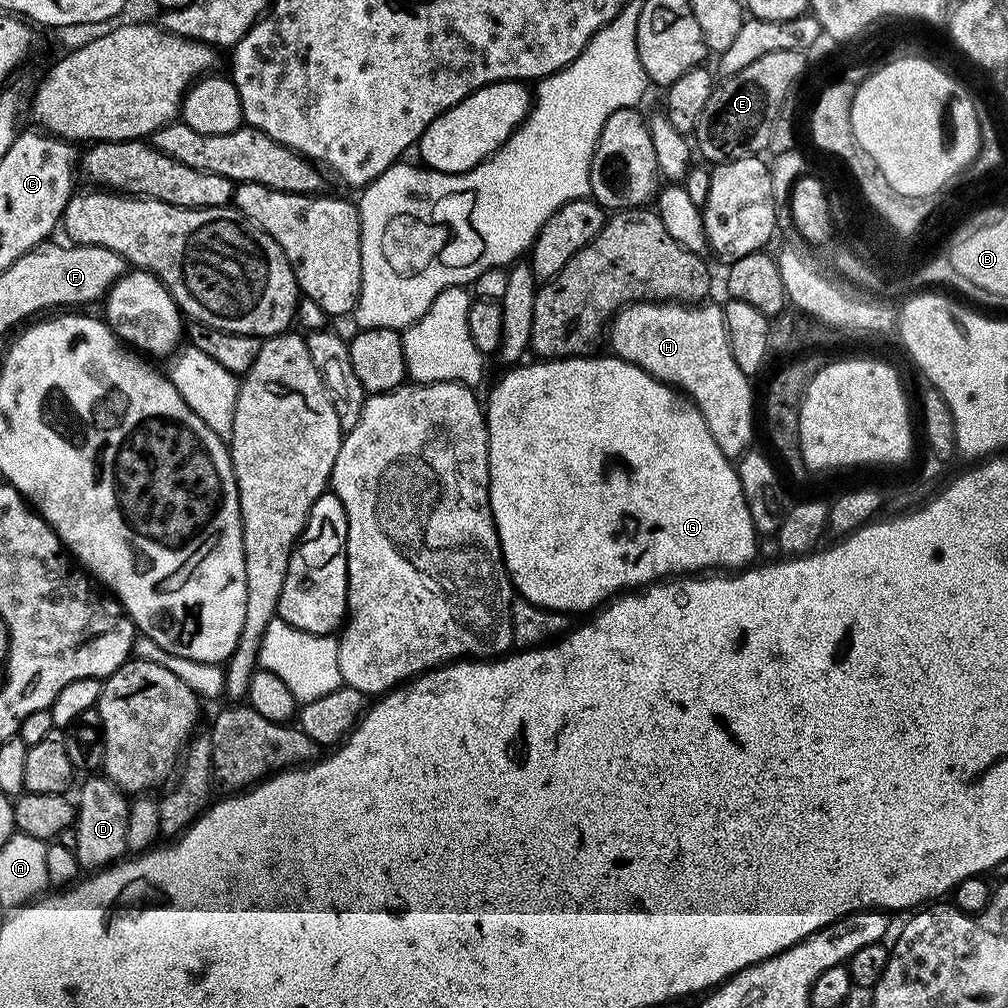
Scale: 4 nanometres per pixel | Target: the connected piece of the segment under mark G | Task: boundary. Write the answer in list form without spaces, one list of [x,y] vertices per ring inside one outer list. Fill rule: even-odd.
[[[600,355],[544,358],[536,362],[540,364],[524,362],[509,367],[505,371],[508,373],[493,386],[488,400],[486,396],[488,497],[508,577],[512,579],[513,589],[523,599],[540,608],[565,614],[591,613],[629,590],[640,590],[665,578],[683,578],[689,574],[704,574],[709,570],[740,570],[751,565],[758,556],[758,533],[750,518],[736,464],[724,456],[722,450],[718,450],[718,442],[714,442],[696,405],[677,389],[656,380],[619,356]]]

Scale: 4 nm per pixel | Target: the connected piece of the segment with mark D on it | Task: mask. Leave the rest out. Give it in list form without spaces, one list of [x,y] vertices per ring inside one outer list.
[[[97,774],[80,788],[80,804],[75,805],[74,827],[78,834],[78,846],[74,850],[81,869],[99,870],[117,863],[128,852],[126,846],[126,818],[129,801],[125,793],[114,787],[103,775]]]

